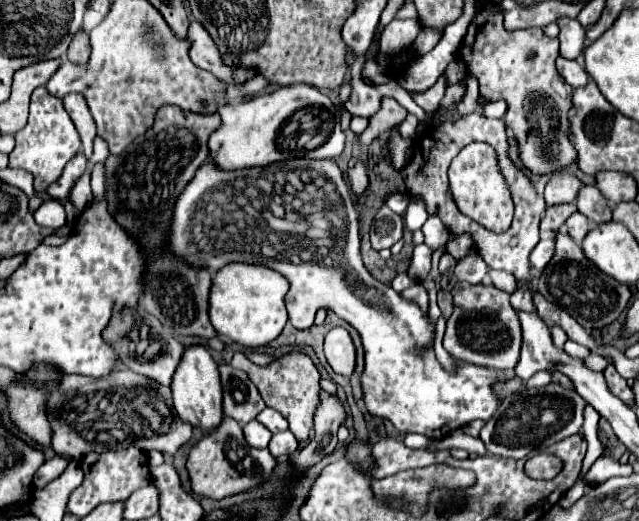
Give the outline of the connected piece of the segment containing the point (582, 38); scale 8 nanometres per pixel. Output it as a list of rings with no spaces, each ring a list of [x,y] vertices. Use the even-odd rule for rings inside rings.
[[[558,19],[560,25],[560,55],[566,59],[578,59],[586,47],[586,29],[576,19]]]

